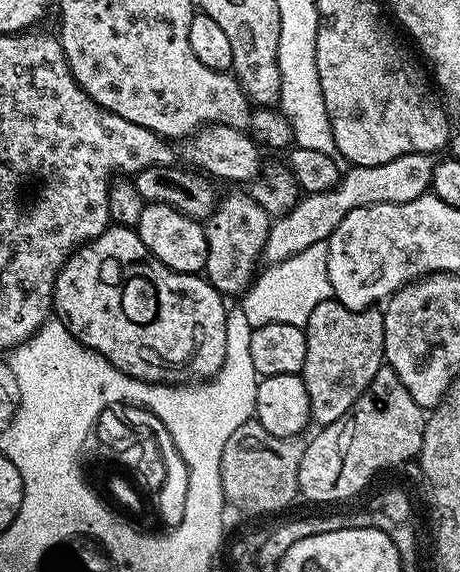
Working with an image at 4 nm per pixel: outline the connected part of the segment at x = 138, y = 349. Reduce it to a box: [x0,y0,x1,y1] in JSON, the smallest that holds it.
[53,225,229,385]

